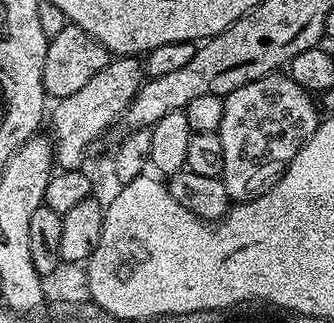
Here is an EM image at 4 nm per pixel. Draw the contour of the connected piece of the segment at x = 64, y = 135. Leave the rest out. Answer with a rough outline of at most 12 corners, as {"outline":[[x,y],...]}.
{"outline":[[131,61],[111,63],[48,116],[57,167],[78,170],[134,98]]}

